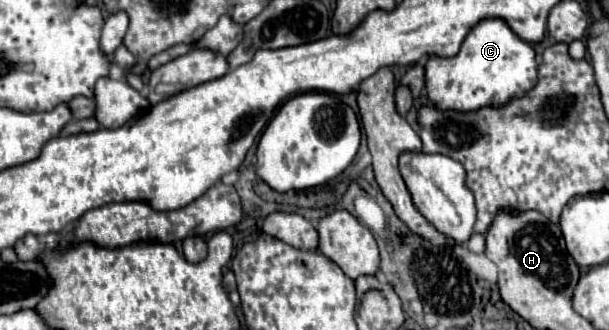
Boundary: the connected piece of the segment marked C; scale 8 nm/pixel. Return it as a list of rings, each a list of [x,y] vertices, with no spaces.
[[[502,18],[480,20],[464,38],[460,52],[454,58],[430,56],[426,64],[426,90],[434,106],[460,112],[506,104],[514,96],[524,96],[538,80],[536,52],[530,42],[524,42],[512,32]]]

